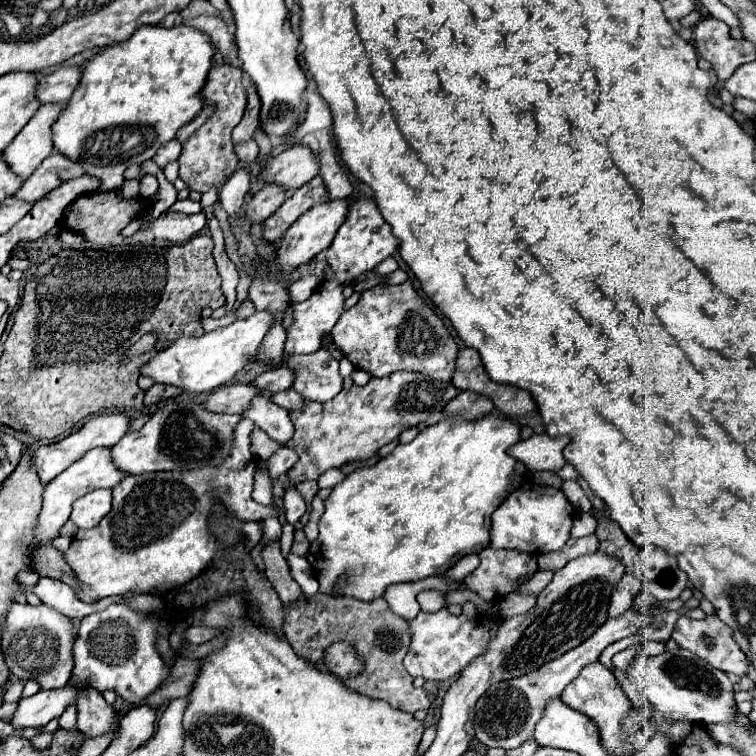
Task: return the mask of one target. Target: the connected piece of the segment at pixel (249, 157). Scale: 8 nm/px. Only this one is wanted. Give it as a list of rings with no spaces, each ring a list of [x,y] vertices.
[[[250,139],[248,143],[242,143],[240,147],[234,147],[234,149],[236,149],[240,163],[244,163],[244,165],[252,165],[258,157],[258,143],[254,139]]]

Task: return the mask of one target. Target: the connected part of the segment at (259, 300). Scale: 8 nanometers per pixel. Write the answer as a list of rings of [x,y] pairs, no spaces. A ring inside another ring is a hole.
[[[262,271],[256,273],[250,289],[248,289],[248,297],[252,299],[252,303],[256,305],[258,311],[262,309],[270,309],[276,311],[276,315],[284,315],[284,309],[288,307],[290,295],[288,291],[284,291],[280,281],[270,281],[270,277]]]

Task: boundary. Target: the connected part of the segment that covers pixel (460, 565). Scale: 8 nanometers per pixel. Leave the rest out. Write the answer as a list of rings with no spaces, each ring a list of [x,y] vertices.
[[[476,555],[462,557],[454,567],[450,567],[450,569],[446,571],[446,577],[448,577],[448,579],[454,579],[454,581],[464,581],[464,579],[476,569],[476,565],[478,565]]]

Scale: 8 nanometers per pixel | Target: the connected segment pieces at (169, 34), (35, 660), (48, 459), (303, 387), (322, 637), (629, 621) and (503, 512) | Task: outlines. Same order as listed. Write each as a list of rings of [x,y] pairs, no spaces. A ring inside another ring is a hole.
[[[144,25],[136,29],[130,39],[110,45],[86,63],[78,89],[52,127],[54,149],[80,163],[88,175],[102,179],[102,191],[120,189],[126,167],[152,159],[164,143],[176,137],[180,127],[188,125],[202,111],[204,99],[200,93],[212,69],[212,57],[214,45],[210,35],[196,27],[178,25],[166,29],[160,25]]]
[[[14,603],[2,631],[2,653],[8,669],[16,679],[38,681],[42,689],[60,689],[68,683],[72,671],[72,647],[74,647],[74,623],[60,611],[48,605],[20,605]]]
[[[102,413],[102,415],[94,415],[90,421],[86,421],[76,433],[68,435],[66,439],[58,441],[58,443],[40,445],[34,451],[34,467],[38,469],[40,479],[44,483],[52,481],[52,477],[62,473],[64,469],[68,469],[68,465],[78,461],[84,453],[88,453],[94,447],[112,447],[112,445],[116,445],[124,437],[124,433],[128,433],[128,427],[130,427],[130,417],[126,413]]]
[[[326,349],[310,355],[288,355],[282,365],[294,371],[292,389],[308,401],[328,401],[342,391],[338,361]]]
[[[316,593],[308,599],[304,597],[296,605],[284,605],[284,613],[286,613],[284,631],[286,631],[288,643],[292,645],[298,657],[306,659],[318,671],[330,673],[330,669],[324,663],[326,649],[332,643],[344,641],[356,649],[360,661],[364,663],[364,671],[360,675],[340,679],[348,689],[368,695],[370,699],[386,701],[390,707],[402,709],[406,713],[414,713],[418,709],[430,707],[430,701],[424,689],[416,689],[412,685],[412,677],[402,667],[404,651],[408,651],[408,633],[404,631],[408,623],[398,615],[394,615],[384,603],[384,599],[374,599],[374,601],[360,601],[354,597],[330,599],[330,595]],[[366,653],[368,653],[368,659],[366,659]],[[398,693],[402,693],[402,697],[398,697]]]
[[[626,611],[620,615],[620,619],[608,619],[592,639],[586,639],[580,647],[574,647],[572,651],[564,653],[562,657],[544,663],[540,669],[510,679],[510,681],[500,681],[492,685],[476,703],[476,719],[474,719],[474,729],[476,729],[476,739],[482,741],[486,747],[502,747],[502,749],[518,749],[524,741],[528,741],[534,733],[536,721],[542,719],[544,707],[556,699],[564,687],[578,677],[578,673],[588,665],[594,663],[600,653],[614,641],[620,641],[624,637],[634,635],[638,629],[646,627],[652,619],[646,613],[640,611]]]
[[[528,485],[512,491],[491,516],[490,546],[494,549],[516,549],[528,553],[560,551],[570,539],[574,525],[574,507],[560,489]]]

